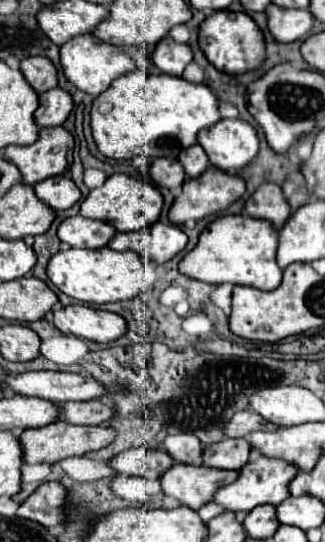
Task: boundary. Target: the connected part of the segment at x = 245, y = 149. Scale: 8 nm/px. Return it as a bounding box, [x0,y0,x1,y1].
[200,120,260,172]

